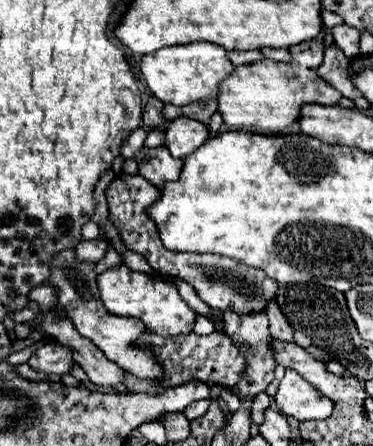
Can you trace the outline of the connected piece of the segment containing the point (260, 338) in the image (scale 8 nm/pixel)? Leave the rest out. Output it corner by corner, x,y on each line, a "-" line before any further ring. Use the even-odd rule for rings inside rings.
226,311
224,313
224,323
226,323
226,333
230,335
230,339
238,345
238,347
246,347
242,351
244,359
246,359
246,369
244,375
240,377
240,383
236,383
236,387
230,387
230,391
240,399
240,403
252,403
252,399
266,391
268,383
274,379
274,355
272,355
272,335
268,331
268,317
264,313
254,313
254,315
236,315
234,311

